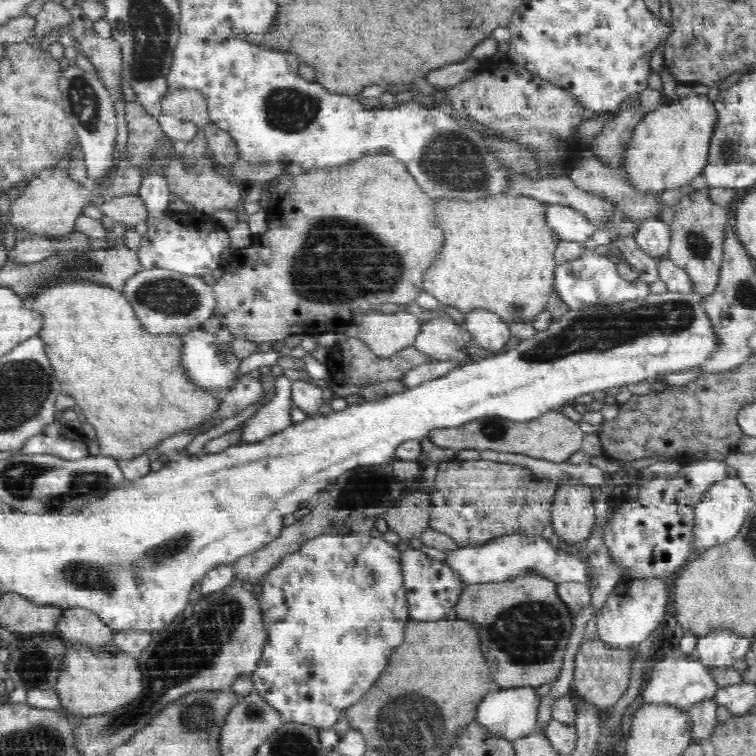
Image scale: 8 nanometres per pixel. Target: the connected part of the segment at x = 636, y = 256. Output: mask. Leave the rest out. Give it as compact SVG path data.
M621 236L613 241L614 246L624 253L623 260L627 261L639 273L639 280L650 285L659 280L659 258L650 258L648 253L638 246L633 237Z

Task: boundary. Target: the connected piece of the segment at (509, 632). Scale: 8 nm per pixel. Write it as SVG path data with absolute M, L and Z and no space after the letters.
M526 570L504 581L466 585L461 592L453 617L472 621L478 626L482 652L498 688L514 685L538 688L558 678L569 636L574 630L574 620L557 590L555 581Z

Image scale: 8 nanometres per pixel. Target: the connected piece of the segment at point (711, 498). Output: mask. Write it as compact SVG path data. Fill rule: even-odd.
M726 476L724 480L716 481L712 484L701 500L697 502L693 509L691 518L691 544L698 544L698 548L718 547L721 544L732 540L742 528L747 519L748 511L751 510L753 500L751 492L740 477L732 478Z

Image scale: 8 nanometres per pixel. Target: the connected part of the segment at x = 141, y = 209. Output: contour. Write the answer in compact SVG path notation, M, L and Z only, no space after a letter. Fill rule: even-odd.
M123 195L106 199L100 204L89 202L90 206L96 206L105 216L114 222L120 222L124 228L136 228L147 218L147 210L141 196Z

